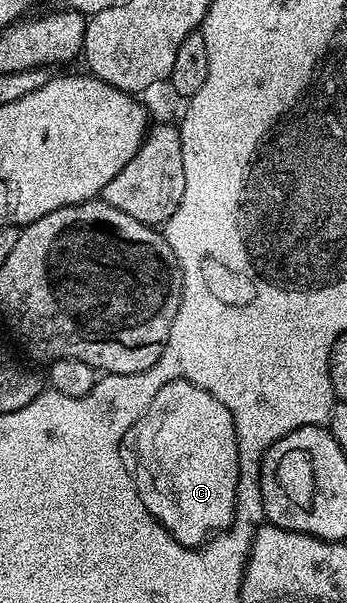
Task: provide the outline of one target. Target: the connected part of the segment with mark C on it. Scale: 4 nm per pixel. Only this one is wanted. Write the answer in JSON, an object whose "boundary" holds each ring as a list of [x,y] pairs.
{"boundary":[[[170,381],[160,389],[162,393],[151,405],[150,413],[138,421],[134,433],[130,433],[130,449],[142,453],[142,481],[138,481],[138,489],[142,489],[146,505],[150,505],[182,540],[198,544],[198,537],[206,529],[214,525],[222,529],[222,523],[234,517],[232,491],[238,491],[238,436],[234,416],[220,399],[191,381]]]}

